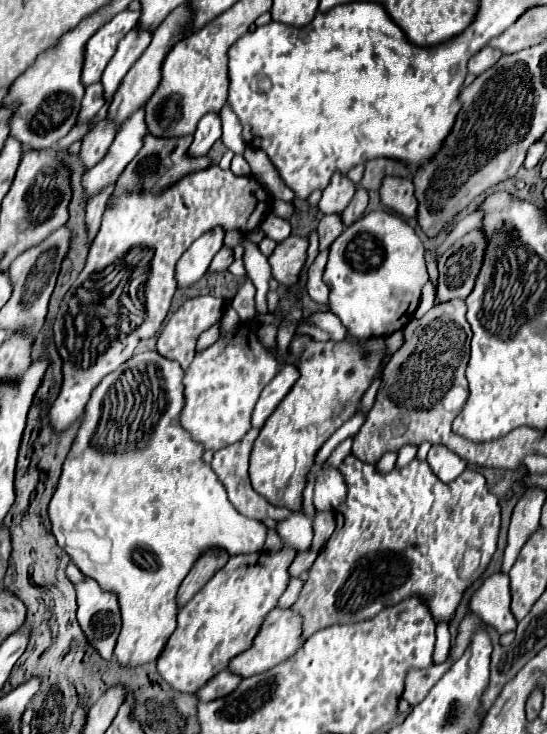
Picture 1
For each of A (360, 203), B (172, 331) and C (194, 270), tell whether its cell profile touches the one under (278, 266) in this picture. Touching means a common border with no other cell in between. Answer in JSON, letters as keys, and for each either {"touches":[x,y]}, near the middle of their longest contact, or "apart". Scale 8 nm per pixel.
{"A":"apart","B":"apart","C":"apart"}

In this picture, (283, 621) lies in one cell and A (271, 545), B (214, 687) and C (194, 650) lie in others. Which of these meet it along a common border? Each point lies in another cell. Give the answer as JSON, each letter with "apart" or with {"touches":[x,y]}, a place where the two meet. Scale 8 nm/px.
{"A":"apart","B":{"touches":[235,673]},"C":{"touches":[253,640]}}

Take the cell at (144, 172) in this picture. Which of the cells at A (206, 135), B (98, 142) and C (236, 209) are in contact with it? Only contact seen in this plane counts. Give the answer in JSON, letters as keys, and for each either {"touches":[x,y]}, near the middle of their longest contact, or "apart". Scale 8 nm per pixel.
{"A":{"touches":[188,149]},"B":"apart","C":{"touches":[166,187]}}

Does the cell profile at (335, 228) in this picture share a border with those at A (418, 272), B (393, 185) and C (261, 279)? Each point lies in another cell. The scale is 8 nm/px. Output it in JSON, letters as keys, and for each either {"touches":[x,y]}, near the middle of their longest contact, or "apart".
{"A":{"touches":[337,238]},"B":"apart","C":"apart"}

